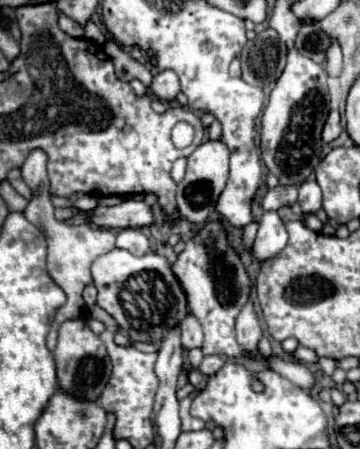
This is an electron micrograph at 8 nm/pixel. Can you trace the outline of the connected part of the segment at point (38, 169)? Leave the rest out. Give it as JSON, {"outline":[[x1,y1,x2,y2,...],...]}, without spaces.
{"outline":[[39,149,31,151,31,155,25,159,25,163,21,165,21,173,23,173,23,181,29,185,29,189,33,191,33,199,29,201,29,205,25,207,23,215,29,219,29,223,33,223,47,239,47,247,49,247,49,257,47,257,47,271,49,277,65,291,67,301,63,307,57,309,55,319,51,323,51,333,47,337,47,347,53,351,55,343,57,343,57,329,63,321,67,319,75,319,79,315,83,315,85,303,83,303,83,289,87,283,91,283,91,263,93,259,97,259,103,253,109,253,115,247,115,235,105,229,105,227,97,227,97,225,67,225,61,223,53,217,53,205,51,205,51,193,49,193,49,179,47,179,47,155]]}

